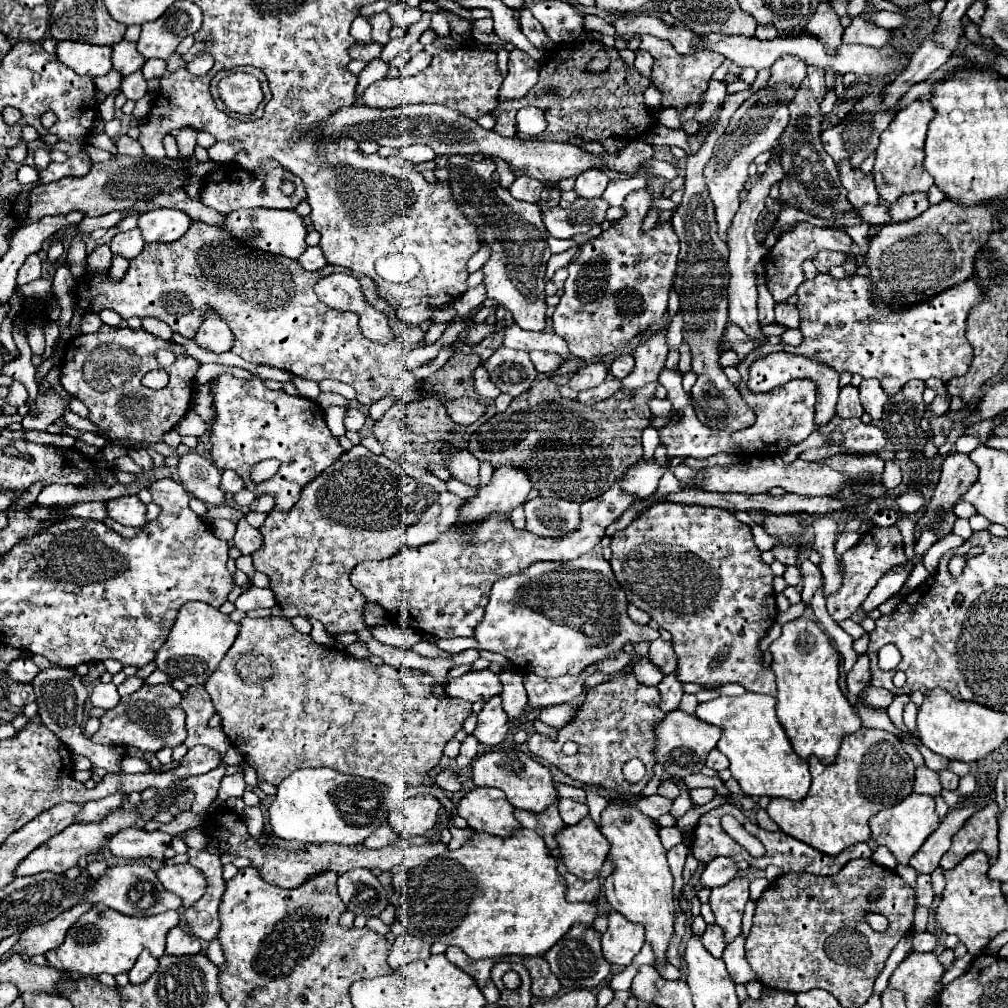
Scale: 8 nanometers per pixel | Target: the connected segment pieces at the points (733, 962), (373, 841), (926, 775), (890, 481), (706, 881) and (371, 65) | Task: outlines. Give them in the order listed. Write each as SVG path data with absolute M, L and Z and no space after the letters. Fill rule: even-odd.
M738 934L736 942L730 942L726 946L722 960L726 962L726 970L734 982L746 984L750 980L756 980L756 974L750 970L748 962L744 960L744 934Z
M382 824L382 826L378 826L378 828L368 836L368 840L364 840L364 846L378 850L378 848L384 848L384 846L388 846L388 844L394 844L396 838L398 838L398 834L392 830L392 826Z
M916 768L916 782L914 782L914 792L928 794L928 796L940 796L940 780L938 774L924 768Z
M886 460L886 468L884 468L884 474L882 474L882 482L886 486L898 486L902 482L902 472L900 472L900 466L894 464L892 460Z
M714 858L712 862L708 862L702 868L700 884L702 886L708 886L708 888L722 886L724 882L730 882L736 874L738 874L736 862L732 862L730 858Z
M374 58L366 64L366 68L358 74L358 86L356 86L356 96L362 96L364 90L374 84L376 80L382 80L386 76L388 64L382 58Z

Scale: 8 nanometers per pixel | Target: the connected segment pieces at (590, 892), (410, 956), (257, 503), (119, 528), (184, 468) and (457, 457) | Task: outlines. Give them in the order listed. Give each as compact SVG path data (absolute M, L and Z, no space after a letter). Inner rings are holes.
M558 862L558 868L560 868L558 872L564 876L564 880L568 884L568 896L566 896L568 900L582 900L582 902L598 900L598 896L600 896L600 882L598 882L598 878L594 878L590 882L584 882L584 880L576 878L574 874L570 874L562 862Z
M402 934L396 938L396 942L388 954L388 964L392 970L396 970L408 962L426 960L428 956L430 956L430 944L428 942L412 936L412 934Z
M264 494L260 498L254 498L254 502L250 504L250 510L256 510L256 512L270 512L272 508L274 508L272 494Z
M104 518L104 524L106 526L110 526L112 530L116 530L120 536L124 536L124 538L134 538L134 536L138 536L146 526L138 526L138 528L126 528L126 526L122 526L122 524L118 524L118 522L112 522L110 518Z
M184 454L178 462L180 482L186 492L200 498L206 506L220 506L226 502L226 494L220 488L220 470L212 460L200 454Z
M444 446L444 450L448 454L446 468L450 470L450 474L466 482L468 486L478 486L480 484L480 478L478 478L480 462L476 460L476 456L470 450L456 450L456 446Z

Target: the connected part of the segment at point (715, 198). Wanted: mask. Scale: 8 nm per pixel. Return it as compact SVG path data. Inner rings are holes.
M768 86L758 92L754 92L732 116L726 132L718 138L714 146L714 154L710 162L704 166L704 180L716 210L716 224L718 234L722 240L726 240L726 232L732 224L732 218L740 206L740 192L744 190L744 184L748 180L748 166L754 162L754 158L770 150L776 144L776 138L782 134L782 130L788 124L788 102L794 98L796 86Z

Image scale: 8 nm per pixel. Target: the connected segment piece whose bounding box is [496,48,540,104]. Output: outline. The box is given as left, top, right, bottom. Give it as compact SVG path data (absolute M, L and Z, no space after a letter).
M512 50L510 52L510 62L508 62L508 74L500 86L500 98L496 100L498 104L510 102L510 100L520 100L530 92L530 88L538 82L538 62L532 60L526 52L522 50Z

